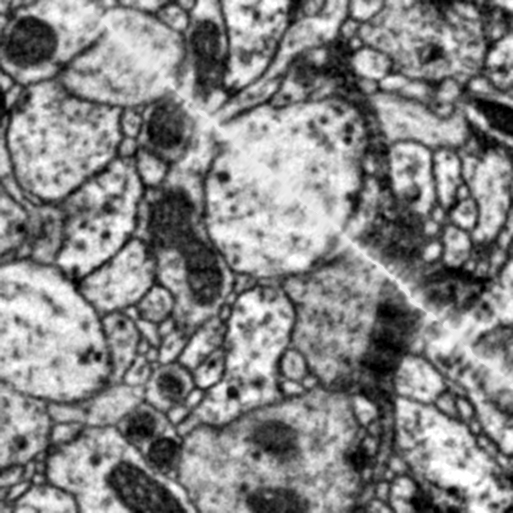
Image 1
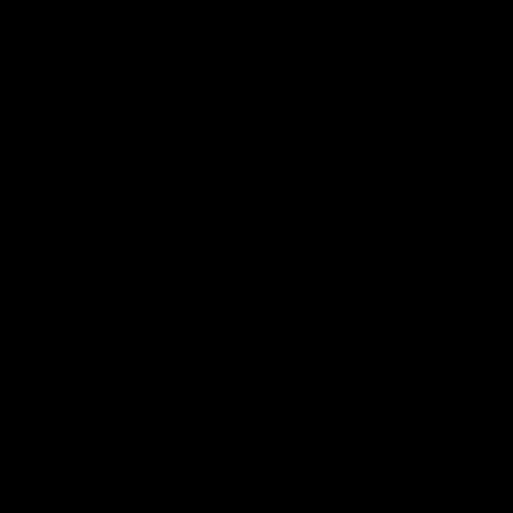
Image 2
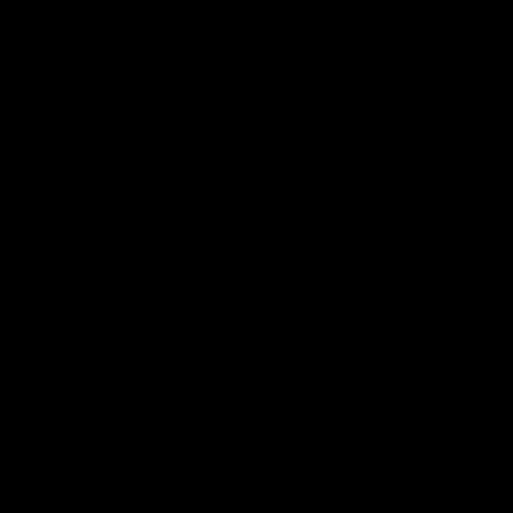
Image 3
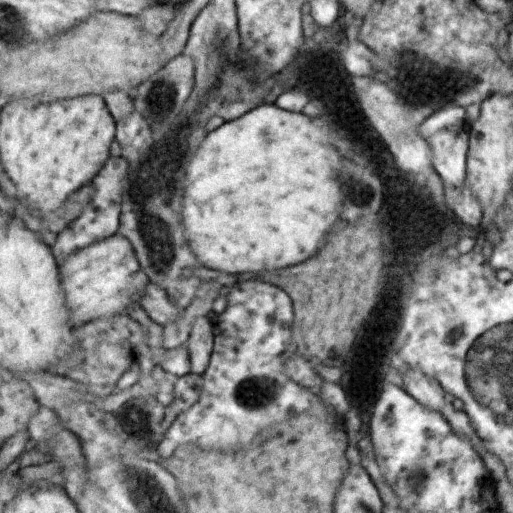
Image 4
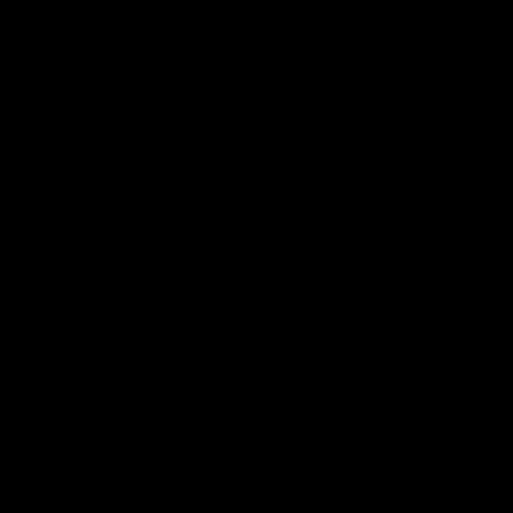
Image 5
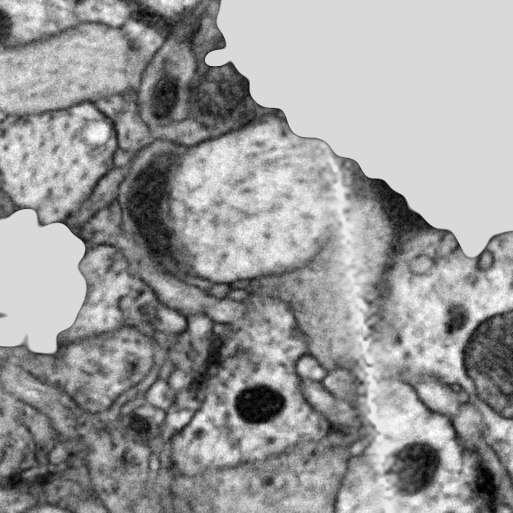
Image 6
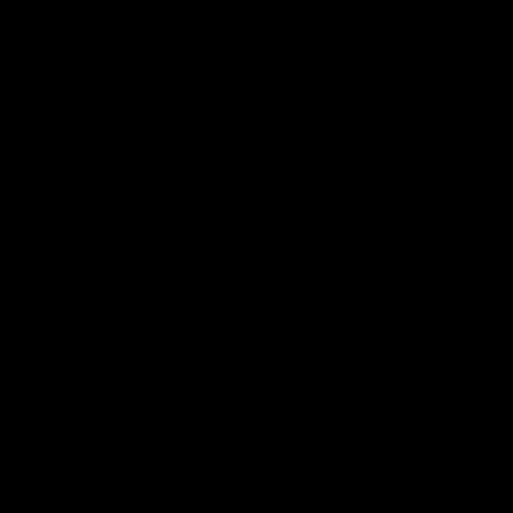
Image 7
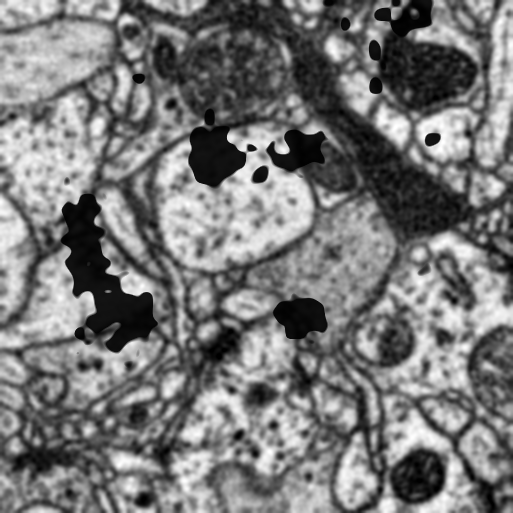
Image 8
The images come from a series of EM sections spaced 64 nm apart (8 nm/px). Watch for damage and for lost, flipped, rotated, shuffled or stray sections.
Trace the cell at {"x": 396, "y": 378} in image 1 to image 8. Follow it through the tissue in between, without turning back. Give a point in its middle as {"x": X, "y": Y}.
{"x": 450, "y": 417}

